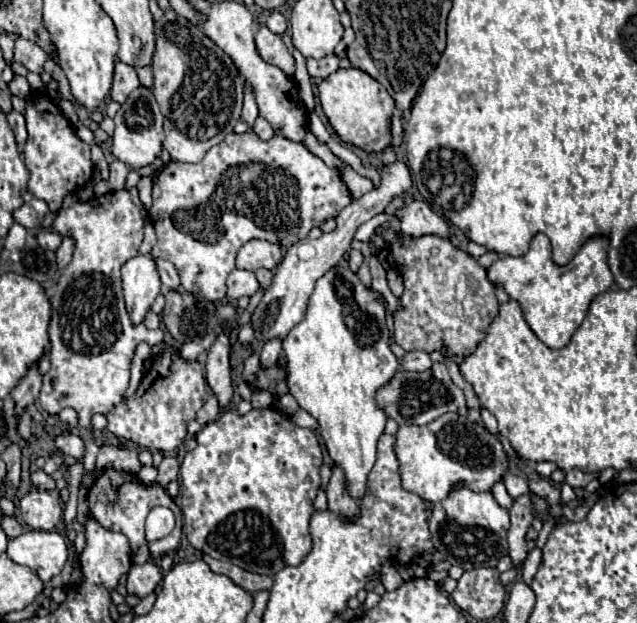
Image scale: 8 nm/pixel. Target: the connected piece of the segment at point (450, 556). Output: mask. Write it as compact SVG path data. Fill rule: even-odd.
M455 484L449 496L433 506L429 518L429 532L435 550L443 556L443 560L447 560L453 566L461 566L463 570L469 570L471 566L497 566L499 558L507 554L507 530L509 530L509 514L503 506L497 504L493 494L473 492L463 484Z

